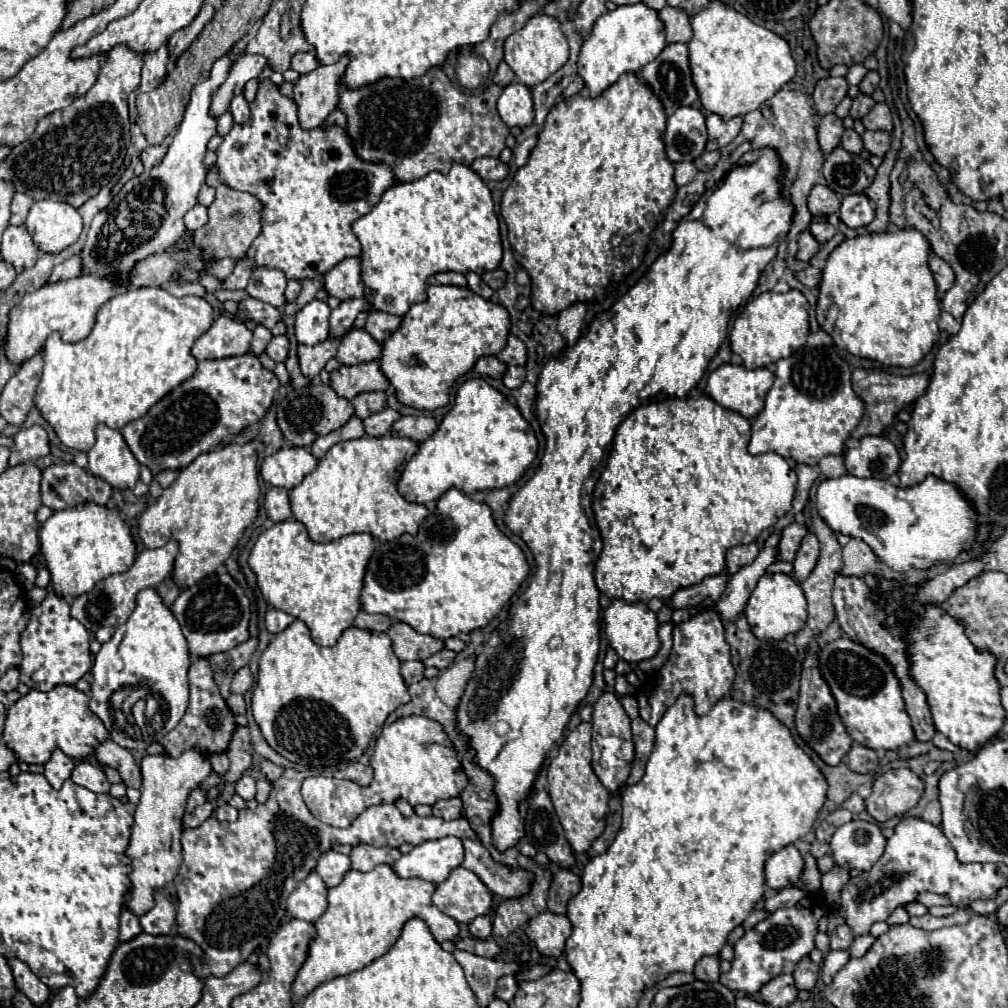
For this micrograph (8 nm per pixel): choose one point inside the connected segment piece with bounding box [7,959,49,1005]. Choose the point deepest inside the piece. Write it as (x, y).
(28, 983)

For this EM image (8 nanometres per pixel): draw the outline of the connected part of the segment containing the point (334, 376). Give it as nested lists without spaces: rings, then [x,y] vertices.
[[[379,361],[353,367],[343,365],[331,373],[331,389],[343,399],[353,399],[363,391],[385,391],[387,387],[389,381],[379,369]]]

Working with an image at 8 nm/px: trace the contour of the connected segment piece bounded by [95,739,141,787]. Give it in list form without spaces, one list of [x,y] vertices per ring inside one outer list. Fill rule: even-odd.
[[[105,739],[103,743],[99,743],[95,747],[95,757],[101,765],[105,767],[113,767],[121,773],[123,777],[123,783],[127,787],[141,787],[141,773],[139,773],[139,767],[135,765],[133,761],[133,755],[119,747],[117,743],[113,743],[111,739]]]

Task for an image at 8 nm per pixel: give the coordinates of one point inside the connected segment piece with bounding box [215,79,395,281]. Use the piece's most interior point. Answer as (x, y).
(312, 187)

